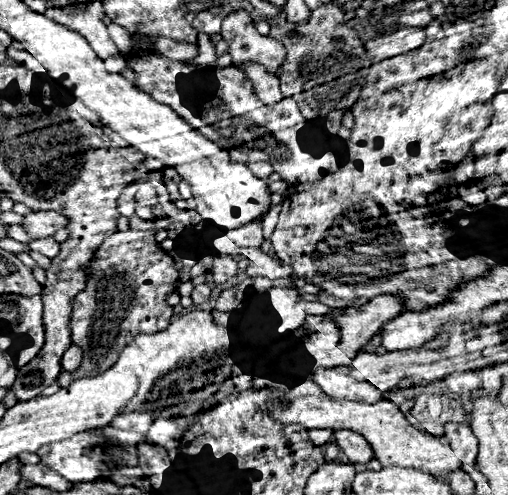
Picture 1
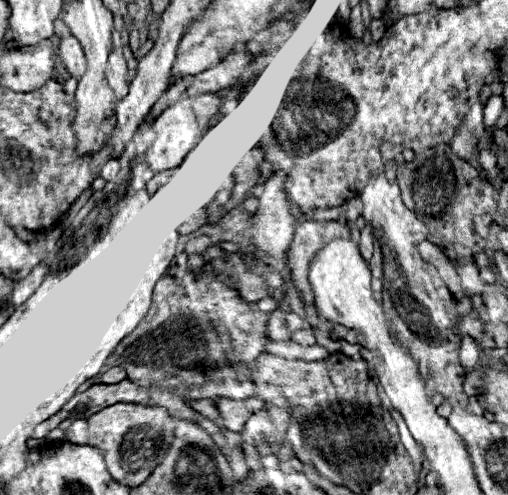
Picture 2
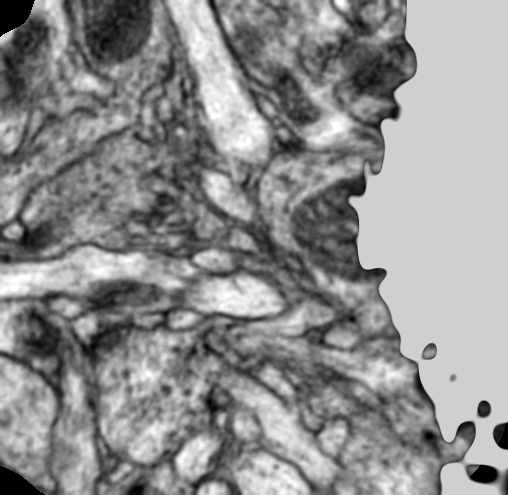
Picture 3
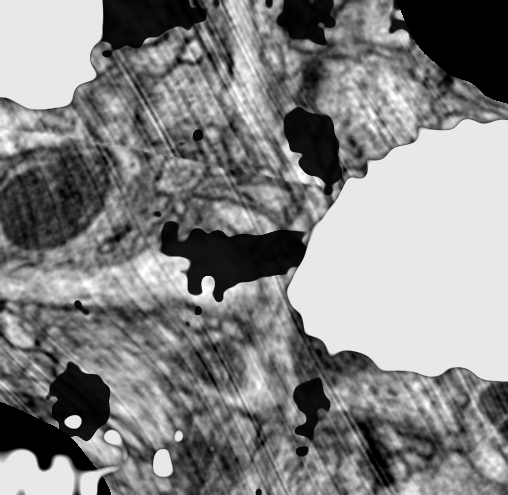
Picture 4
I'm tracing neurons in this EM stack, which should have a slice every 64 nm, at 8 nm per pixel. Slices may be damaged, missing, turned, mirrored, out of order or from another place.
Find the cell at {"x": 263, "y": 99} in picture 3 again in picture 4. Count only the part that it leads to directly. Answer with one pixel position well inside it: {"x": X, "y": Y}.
{"x": 193, "y": 319}

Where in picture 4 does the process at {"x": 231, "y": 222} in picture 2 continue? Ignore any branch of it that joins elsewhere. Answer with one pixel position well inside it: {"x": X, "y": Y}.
{"x": 276, "y": 197}

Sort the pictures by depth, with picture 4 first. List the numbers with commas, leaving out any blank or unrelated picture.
4, 3, 1, 2

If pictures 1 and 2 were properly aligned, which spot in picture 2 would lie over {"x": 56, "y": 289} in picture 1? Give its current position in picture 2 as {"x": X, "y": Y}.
{"x": 178, "y": 397}

